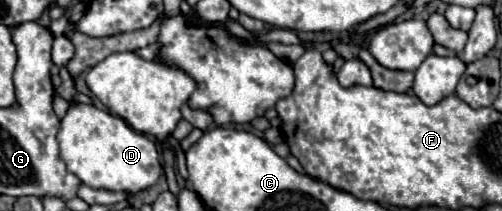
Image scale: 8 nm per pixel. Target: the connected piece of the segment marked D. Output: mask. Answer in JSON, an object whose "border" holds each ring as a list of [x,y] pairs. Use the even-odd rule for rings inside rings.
{"border":[[[75,104],[67,110],[65,118],[61,120],[57,142],[67,170],[91,188],[137,194],[151,188],[163,172],[157,146],[151,138],[135,132],[119,116],[97,110],[91,104]]]}

